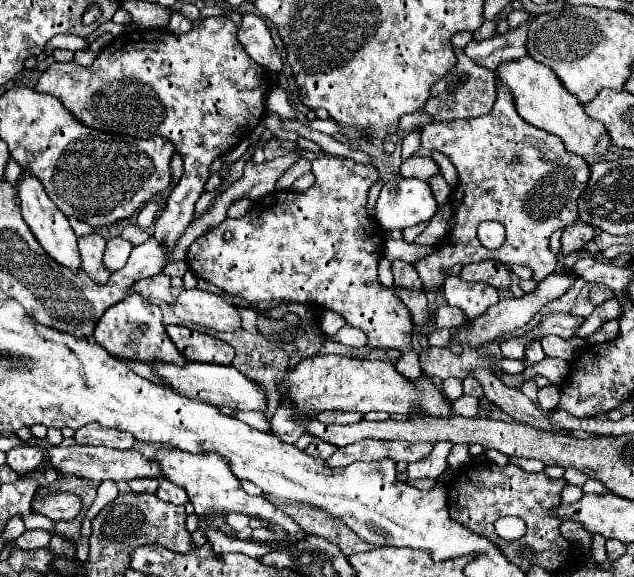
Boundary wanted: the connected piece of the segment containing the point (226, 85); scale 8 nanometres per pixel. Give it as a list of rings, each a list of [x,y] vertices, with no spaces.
[[[217,16],[201,20],[201,24],[187,34],[173,34],[169,30],[125,32],[105,46],[87,68],[75,62],[53,62],[39,76],[35,90],[55,96],[83,126],[133,138],[165,136],[175,144],[177,152],[185,160],[185,174],[167,198],[153,234],[165,246],[175,246],[177,238],[183,234],[181,230],[185,230],[193,218],[195,202],[203,194],[211,162],[233,150],[241,140],[249,138],[251,128],[261,122],[265,114],[263,98],[269,90],[269,72],[257,66],[257,62],[241,50],[241,44],[237,44],[237,26],[229,18]]]

